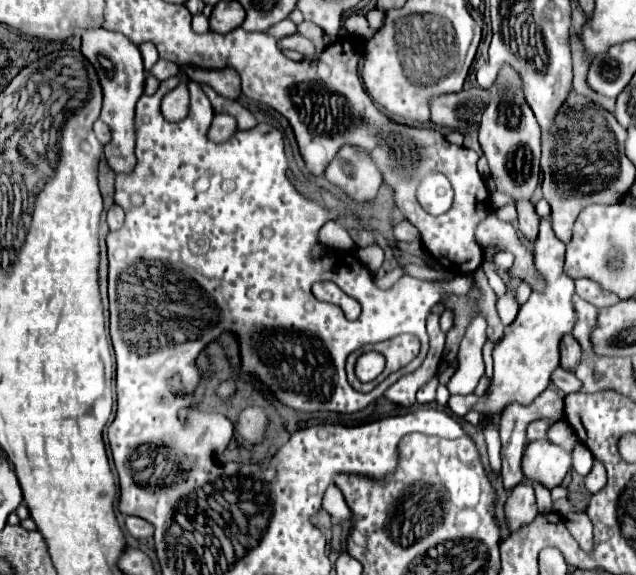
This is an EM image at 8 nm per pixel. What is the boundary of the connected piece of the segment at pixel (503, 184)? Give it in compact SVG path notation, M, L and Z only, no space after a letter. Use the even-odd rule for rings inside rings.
M510 66L502 68L490 92L492 100L480 122L480 148L488 160L496 190L512 200L526 200L540 180L540 126L518 86L518 74Z

